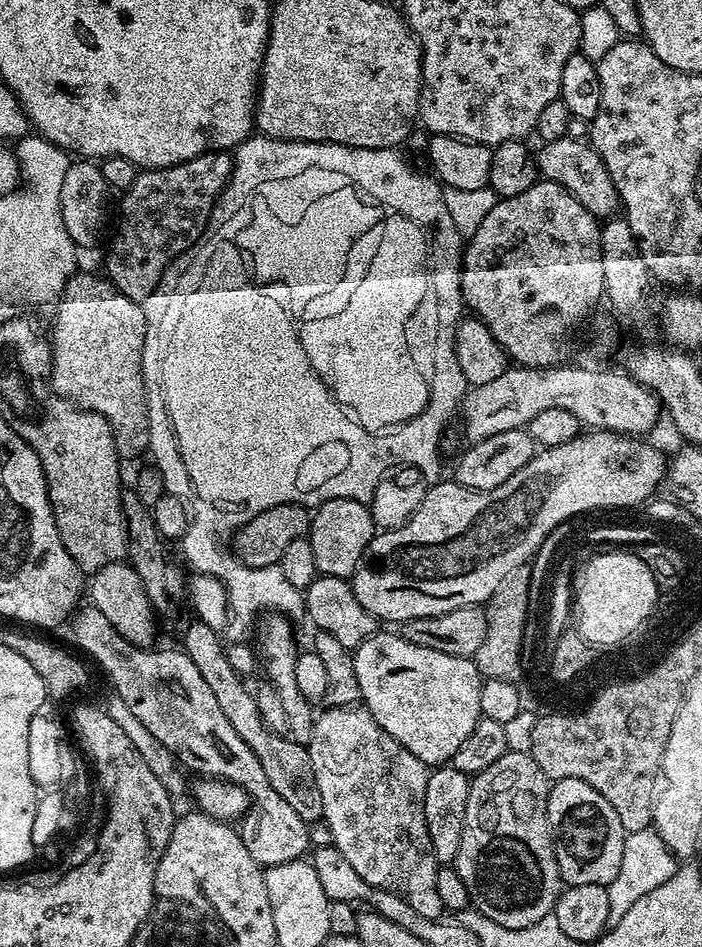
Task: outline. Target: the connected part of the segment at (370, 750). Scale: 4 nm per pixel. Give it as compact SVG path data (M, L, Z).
M363 706L346 708L325 707L316 717L314 738L310 738L307 750L314 766L314 778L322 794L323 823L328 823L331 843L354 866L361 878L372 887L392 891L400 895L425 918L440 920L446 909L438 896L436 885L436 855L430 846L430 834L426 830L426 782L429 765L422 763L410 750L406 750L390 734L378 726L378 722Z

